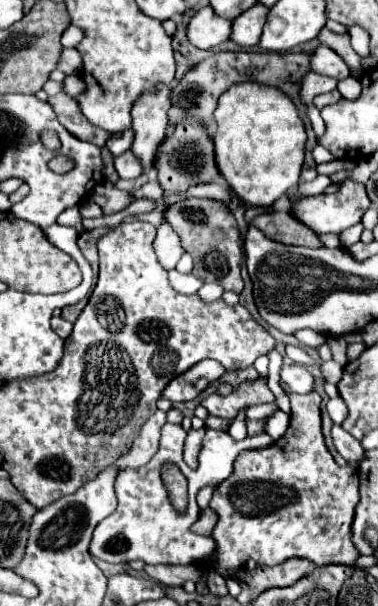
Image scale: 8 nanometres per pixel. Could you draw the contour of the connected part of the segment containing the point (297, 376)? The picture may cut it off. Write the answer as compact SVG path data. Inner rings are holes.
M299 364L283 366L283 370L281 370L281 388L287 394L291 394L291 392L309 394L309 392L313 392L313 386L315 386L315 378L313 378L311 372L307 372L305 366L299 366Z

